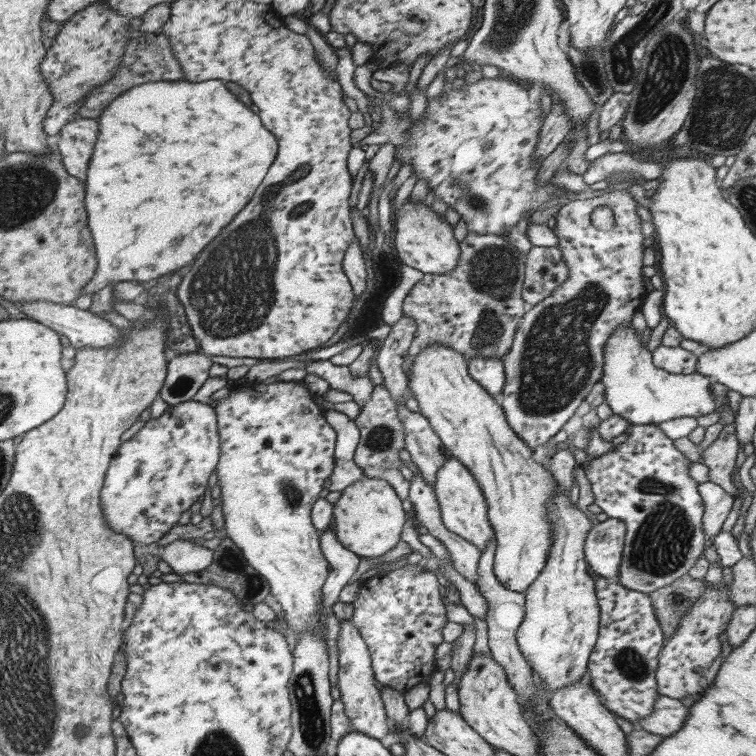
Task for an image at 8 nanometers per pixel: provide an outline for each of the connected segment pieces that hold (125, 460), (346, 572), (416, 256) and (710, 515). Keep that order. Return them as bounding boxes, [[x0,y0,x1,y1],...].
[[100,400,220,546],[319,526,360,620],[393,198,460,274],[697,481,736,542]]

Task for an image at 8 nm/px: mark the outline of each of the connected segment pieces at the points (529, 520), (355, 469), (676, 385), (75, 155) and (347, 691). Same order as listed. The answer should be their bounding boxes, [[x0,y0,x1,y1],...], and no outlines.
[[407,343,556,593],[325,409,365,492],[599,325,716,424],[58,118,98,182],[337,619,391,740]]

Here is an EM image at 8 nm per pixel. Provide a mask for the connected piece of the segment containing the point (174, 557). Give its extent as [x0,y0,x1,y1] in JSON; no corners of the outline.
[161,540,214,574]

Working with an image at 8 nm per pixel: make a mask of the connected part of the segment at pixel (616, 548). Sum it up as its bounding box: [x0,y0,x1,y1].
[585,518,626,578]

